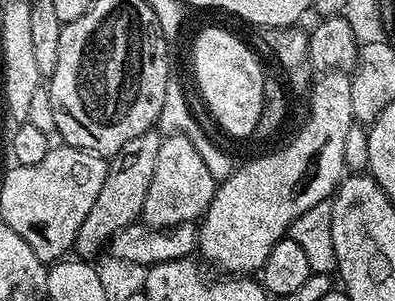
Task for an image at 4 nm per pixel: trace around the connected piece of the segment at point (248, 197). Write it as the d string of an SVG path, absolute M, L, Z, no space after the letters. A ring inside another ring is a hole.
M324 71L315 78L311 83L310 96L308 101L309 117L305 119L304 126L297 131L292 137L289 145L284 145L281 149L276 149L273 153L264 153L261 157L256 157L253 161L248 161L245 165L237 164L235 169L226 180L219 182L216 187L214 199L210 199L208 210L204 212L202 220L198 225L198 253L204 256L212 265L217 265L220 271L228 275L252 275L263 269L266 259L270 255L270 251L274 251L274 247L289 232L291 225L303 212L308 211L315 204L329 200L335 194L342 178L345 176L344 168L344 150L346 148L346 131L350 131L350 127L354 124L352 120L352 112L350 111L350 83L351 76L344 71Z

